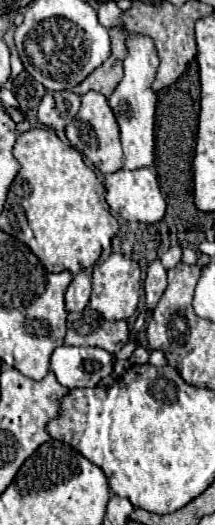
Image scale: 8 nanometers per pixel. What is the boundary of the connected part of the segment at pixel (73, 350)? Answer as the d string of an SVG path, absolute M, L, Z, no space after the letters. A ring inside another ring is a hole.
M60 346L52 354L52 372L64 388L96 386L112 374L114 358L102 348Z

